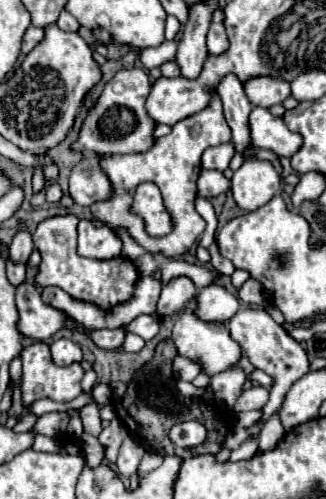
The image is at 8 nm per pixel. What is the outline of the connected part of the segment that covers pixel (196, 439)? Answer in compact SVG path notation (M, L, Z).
M184 422L176 424L172 430L172 442L180 448L194 448L208 440L208 430L200 422Z

